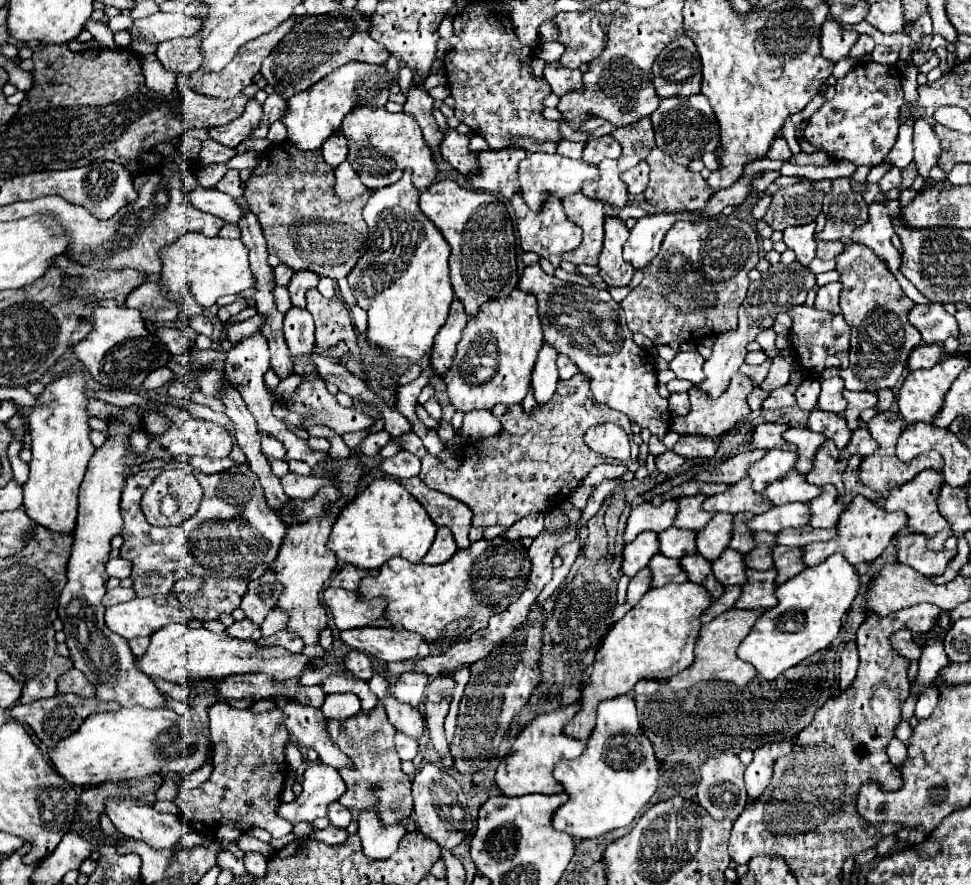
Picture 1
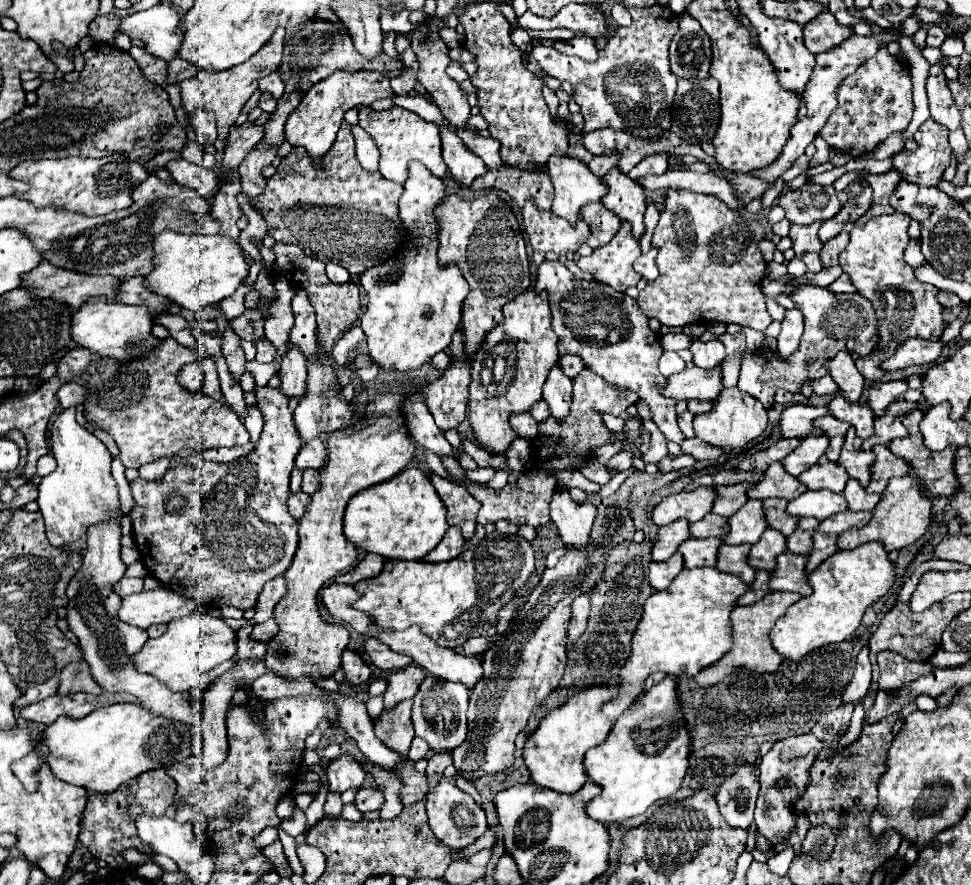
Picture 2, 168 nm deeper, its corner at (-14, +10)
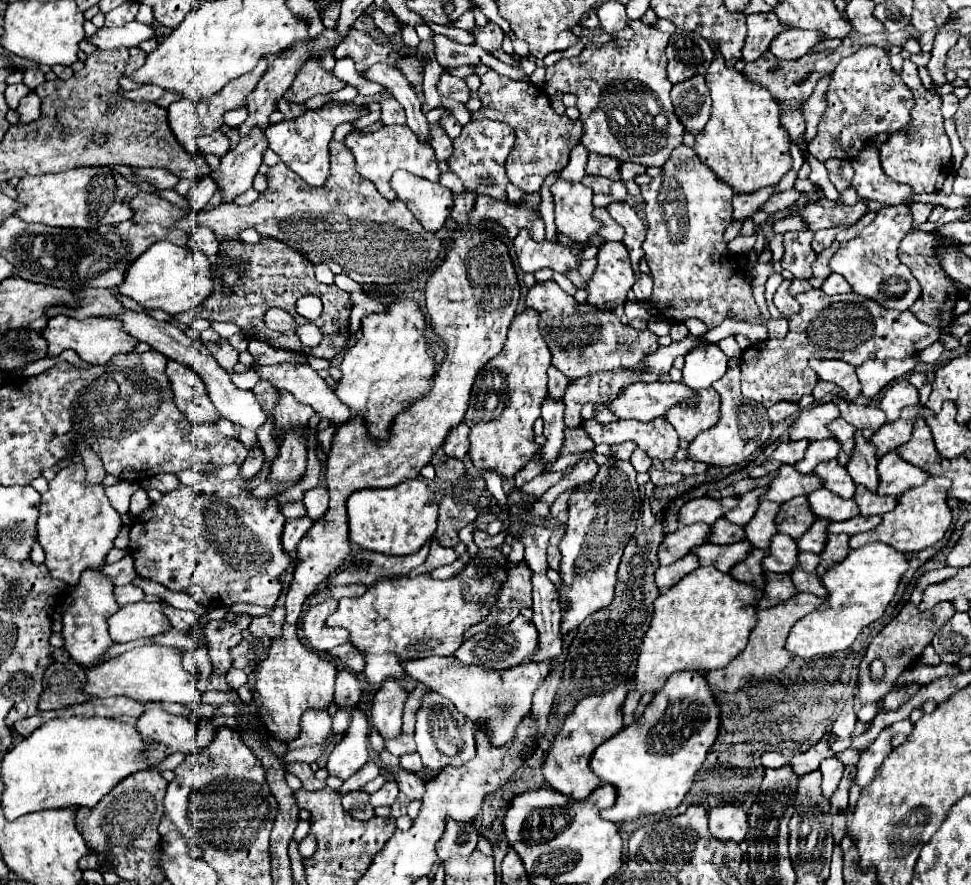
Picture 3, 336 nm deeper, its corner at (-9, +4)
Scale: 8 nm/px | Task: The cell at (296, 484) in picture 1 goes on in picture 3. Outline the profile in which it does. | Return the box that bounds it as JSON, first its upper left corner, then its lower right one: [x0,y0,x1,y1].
[303,486,329,520]

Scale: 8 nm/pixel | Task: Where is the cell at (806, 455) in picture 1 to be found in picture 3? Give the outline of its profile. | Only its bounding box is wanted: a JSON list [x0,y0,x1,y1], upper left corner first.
[829,418,855,466]

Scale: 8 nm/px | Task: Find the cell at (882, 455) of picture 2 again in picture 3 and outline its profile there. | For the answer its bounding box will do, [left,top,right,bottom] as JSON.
[877,452,929,496]

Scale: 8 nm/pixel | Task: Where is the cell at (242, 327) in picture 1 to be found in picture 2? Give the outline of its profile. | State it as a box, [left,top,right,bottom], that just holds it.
[256,338,276,362]

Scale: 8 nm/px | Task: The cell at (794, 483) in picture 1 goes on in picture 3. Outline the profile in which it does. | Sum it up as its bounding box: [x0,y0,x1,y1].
[813,460,855,500]

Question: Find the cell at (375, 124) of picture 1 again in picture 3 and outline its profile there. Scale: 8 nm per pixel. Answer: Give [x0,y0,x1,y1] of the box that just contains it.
[345,124,439,198]

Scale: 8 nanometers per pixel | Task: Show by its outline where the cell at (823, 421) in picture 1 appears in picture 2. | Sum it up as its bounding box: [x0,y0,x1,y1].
[830,394,874,438]

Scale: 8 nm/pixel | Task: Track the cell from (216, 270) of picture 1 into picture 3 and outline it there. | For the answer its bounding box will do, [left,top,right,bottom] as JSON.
[117,240,213,316]

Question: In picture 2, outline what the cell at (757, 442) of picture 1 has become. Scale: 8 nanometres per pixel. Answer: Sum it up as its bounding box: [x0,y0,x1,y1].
[780,404,830,438]

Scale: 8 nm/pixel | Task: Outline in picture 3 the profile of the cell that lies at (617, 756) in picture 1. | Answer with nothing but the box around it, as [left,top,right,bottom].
[589,672,719,824]

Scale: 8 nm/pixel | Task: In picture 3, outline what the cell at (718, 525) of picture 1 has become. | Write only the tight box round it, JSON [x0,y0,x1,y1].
[745,502,779,548]

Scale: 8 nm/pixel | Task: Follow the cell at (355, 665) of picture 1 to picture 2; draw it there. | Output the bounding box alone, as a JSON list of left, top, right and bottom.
[342,650,370,686]

